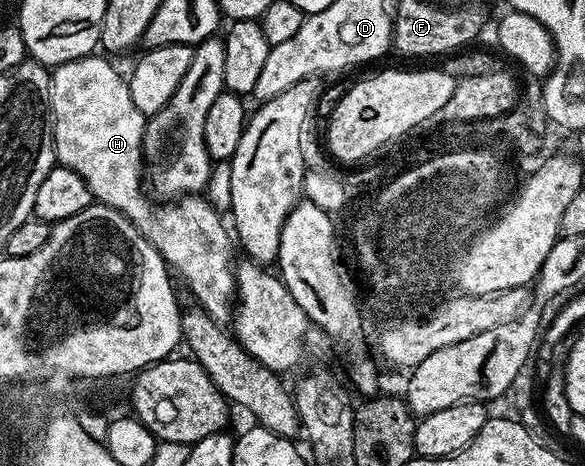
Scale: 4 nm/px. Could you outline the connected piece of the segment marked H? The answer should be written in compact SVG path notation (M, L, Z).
M93 53L66 61L51 72L48 84L52 102L50 126L57 164L78 173L95 202L122 212L146 236L150 245L154 245L169 268L188 282L193 297L200 302L197 304L209 317L218 324L227 324L227 319L229 322L234 315L236 295L229 228L227 231L219 213L206 200L200 199L204 197L164 201L156 211L157 204L146 194L142 182L146 171L146 117L138 105L134 105L134 97L130 97L127 78L98 56Z

